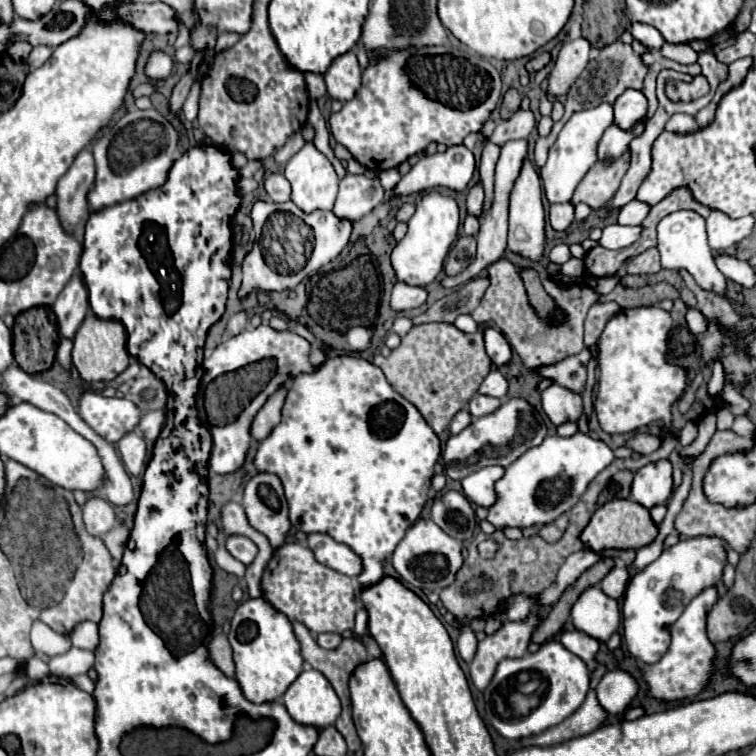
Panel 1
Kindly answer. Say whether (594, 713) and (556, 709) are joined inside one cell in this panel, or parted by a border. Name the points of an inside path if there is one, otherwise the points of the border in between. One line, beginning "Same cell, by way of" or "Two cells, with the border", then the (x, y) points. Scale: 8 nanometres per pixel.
Two cells, with the border (519, 744), (521, 739), (540, 735), (549, 727), (554, 727), (567, 719), (567, 717), (570, 717), (583, 704), (590, 689)

